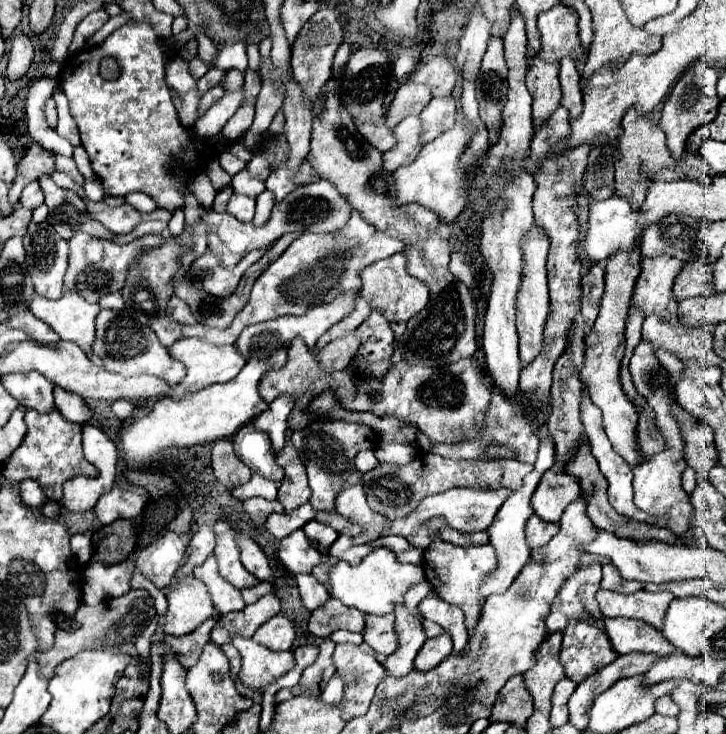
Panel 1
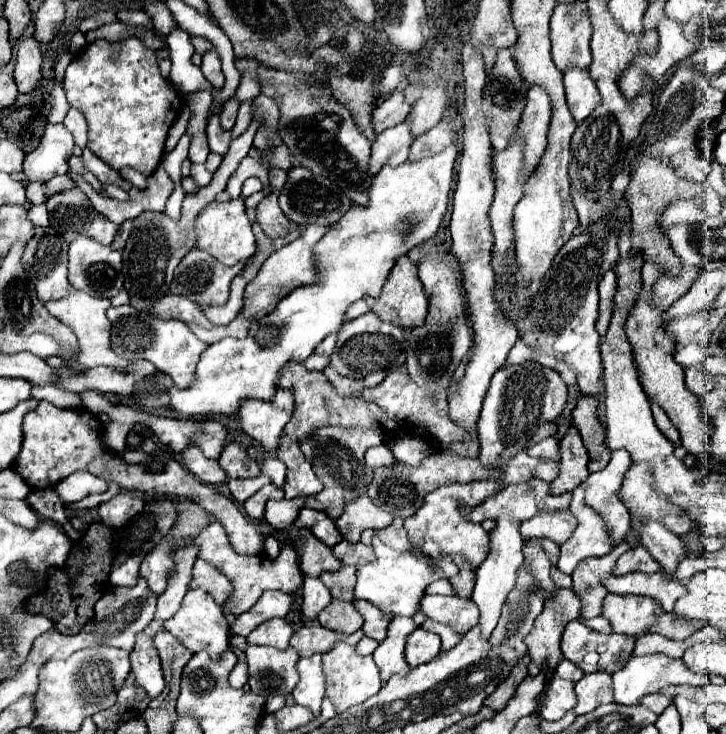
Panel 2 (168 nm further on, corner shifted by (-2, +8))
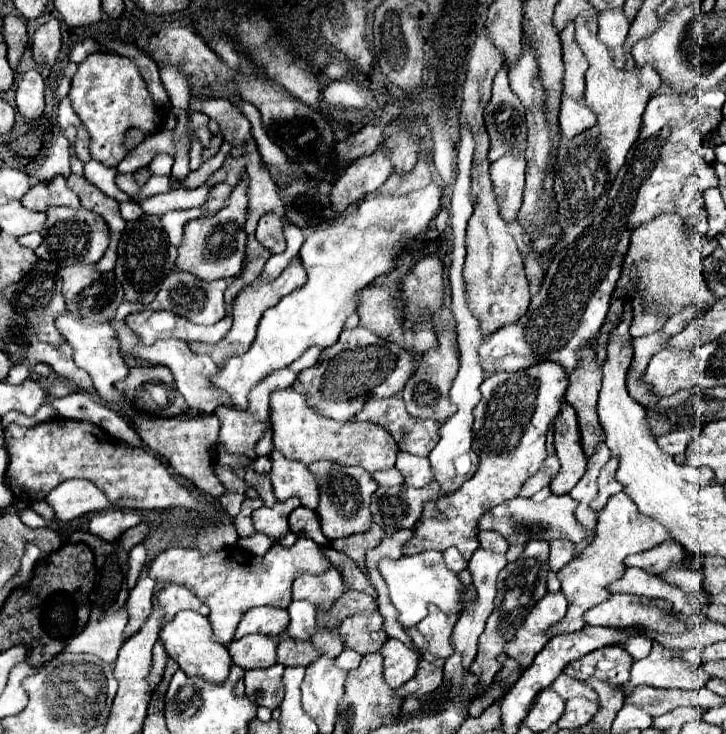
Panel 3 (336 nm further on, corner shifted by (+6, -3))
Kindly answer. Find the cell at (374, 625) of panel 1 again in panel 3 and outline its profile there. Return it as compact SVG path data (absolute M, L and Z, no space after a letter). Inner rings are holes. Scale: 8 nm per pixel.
M360 613L348 617L340 625L340 639L344 643L344 649L354 649L360 655L370 655L378 651L384 641L388 639L382 629L382 615L376 613Z

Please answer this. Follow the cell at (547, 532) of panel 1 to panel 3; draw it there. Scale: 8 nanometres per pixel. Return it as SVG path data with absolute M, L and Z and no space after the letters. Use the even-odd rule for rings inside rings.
M550 541L550 569L558 573L576 557L574 543L568 541Z

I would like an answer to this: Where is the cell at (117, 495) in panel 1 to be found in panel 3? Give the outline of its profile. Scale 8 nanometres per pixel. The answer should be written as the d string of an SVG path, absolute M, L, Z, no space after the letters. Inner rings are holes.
M106 509L94 513L90 519L90 533L104 541L116 541L124 531L140 523L140 515L130 509Z

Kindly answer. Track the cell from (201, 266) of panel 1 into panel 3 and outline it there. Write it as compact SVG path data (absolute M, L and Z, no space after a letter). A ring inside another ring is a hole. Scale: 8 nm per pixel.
M174 271L172 275L168 275L160 287L160 291L156 293L156 299L150 303L152 309L168 309L174 311L176 315L198 323L198 325L214 325L218 323L224 315L226 315L226 305L224 305L224 289L226 289L226 281L200 281L190 273L180 273Z

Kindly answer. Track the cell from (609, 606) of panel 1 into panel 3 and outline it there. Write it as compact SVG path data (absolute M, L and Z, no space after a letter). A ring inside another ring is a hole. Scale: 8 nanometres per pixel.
M630 567L622 579L614 581L608 587L610 593L632 593L644 595L650 599L666 599L674 605L674 611L680 613L686 605L686 595L680 587L666 583L660 575L652 575L640 567Z

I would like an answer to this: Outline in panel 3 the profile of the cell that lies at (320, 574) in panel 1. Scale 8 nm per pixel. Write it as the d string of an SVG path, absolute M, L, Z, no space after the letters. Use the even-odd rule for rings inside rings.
M344 591L344 595L338 599L338 603L332 605L330 611L318 613L318 627L336 627L340 625L346 617L356 615L356 613L372 613L376 611L376 599L360 593L360 591Z

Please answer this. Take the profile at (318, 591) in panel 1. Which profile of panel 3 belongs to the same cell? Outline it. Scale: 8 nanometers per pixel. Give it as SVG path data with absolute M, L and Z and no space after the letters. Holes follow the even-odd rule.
M292 601L288 613L288 635L296 641L310 641L316 631L316 607L312 607L312 603L308 601Z

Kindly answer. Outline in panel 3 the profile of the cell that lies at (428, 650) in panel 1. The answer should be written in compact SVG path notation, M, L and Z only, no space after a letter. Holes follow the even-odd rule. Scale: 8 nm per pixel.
M388 639L382 645L380 655L384 659L384 679L392 689L402 687L416 673L420 663L418 653L396 639Z

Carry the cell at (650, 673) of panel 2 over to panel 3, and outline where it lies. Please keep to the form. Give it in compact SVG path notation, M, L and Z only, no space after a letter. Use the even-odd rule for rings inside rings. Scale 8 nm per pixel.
M654 641L652 653L646 659L634 661L630 681L624 691L632 691L638 685L652 685L660 689L700 689L710 675L700 665L690 665L680 657L680 651L672 651Z

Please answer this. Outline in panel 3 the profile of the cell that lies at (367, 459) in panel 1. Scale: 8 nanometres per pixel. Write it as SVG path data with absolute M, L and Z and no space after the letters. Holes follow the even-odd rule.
M396 469L376 471L376 473L372 473L372 477L376 479L378 485L400 485L400 483L404 483L404 477L402 477L400 471L396 471Z

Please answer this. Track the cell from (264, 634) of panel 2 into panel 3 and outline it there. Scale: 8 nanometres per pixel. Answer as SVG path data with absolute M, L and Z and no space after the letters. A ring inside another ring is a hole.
M246 635L226 645L232 663L242 669L270 667L276 663L276 641L268 635Z

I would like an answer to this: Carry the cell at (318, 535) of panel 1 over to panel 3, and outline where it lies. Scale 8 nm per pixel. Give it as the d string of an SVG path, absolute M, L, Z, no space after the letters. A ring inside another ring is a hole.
M298 507L290 513L290 531L296 533L298 537L308 537L316 541L320 547L326 547L330 541L324 539L324 533L320 529L320 519L318 513L306 507Z

